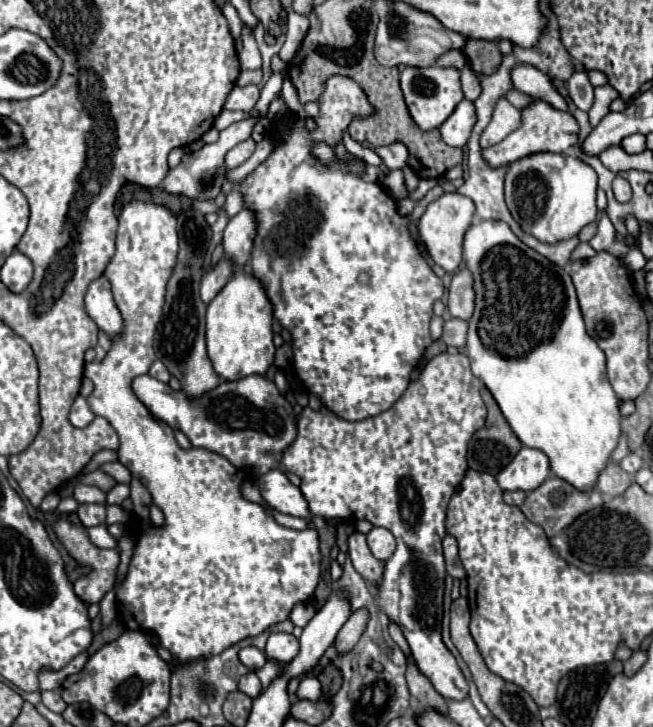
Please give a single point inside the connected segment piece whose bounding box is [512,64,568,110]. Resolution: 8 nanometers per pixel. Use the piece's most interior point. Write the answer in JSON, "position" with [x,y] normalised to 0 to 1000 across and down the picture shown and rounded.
{"position":[807,109]}

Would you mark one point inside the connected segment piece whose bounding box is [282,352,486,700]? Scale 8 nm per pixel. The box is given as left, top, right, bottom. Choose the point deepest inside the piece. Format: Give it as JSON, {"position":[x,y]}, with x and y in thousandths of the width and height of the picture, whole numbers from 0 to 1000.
{"position":[611,645]}

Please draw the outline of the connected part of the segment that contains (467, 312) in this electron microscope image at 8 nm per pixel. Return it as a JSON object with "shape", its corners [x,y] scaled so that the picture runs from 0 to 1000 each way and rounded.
{"shape":[[[708,369],[692,380],[686,426],[692,435],[708,440],[720,440],[726,429],[726,382],[720,380],[717,369]]]}

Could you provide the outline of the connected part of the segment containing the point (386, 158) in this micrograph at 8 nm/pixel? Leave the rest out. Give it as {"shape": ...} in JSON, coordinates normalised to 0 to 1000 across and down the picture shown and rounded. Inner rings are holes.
{"shape":[[[603,195],[597,201],[585,201],[585,204],[573,204],[576,212],[585,217],[585,223],[594,228],[594,234],[613,234],[622,228],[625,220],[625,206],[619,198]]]}

